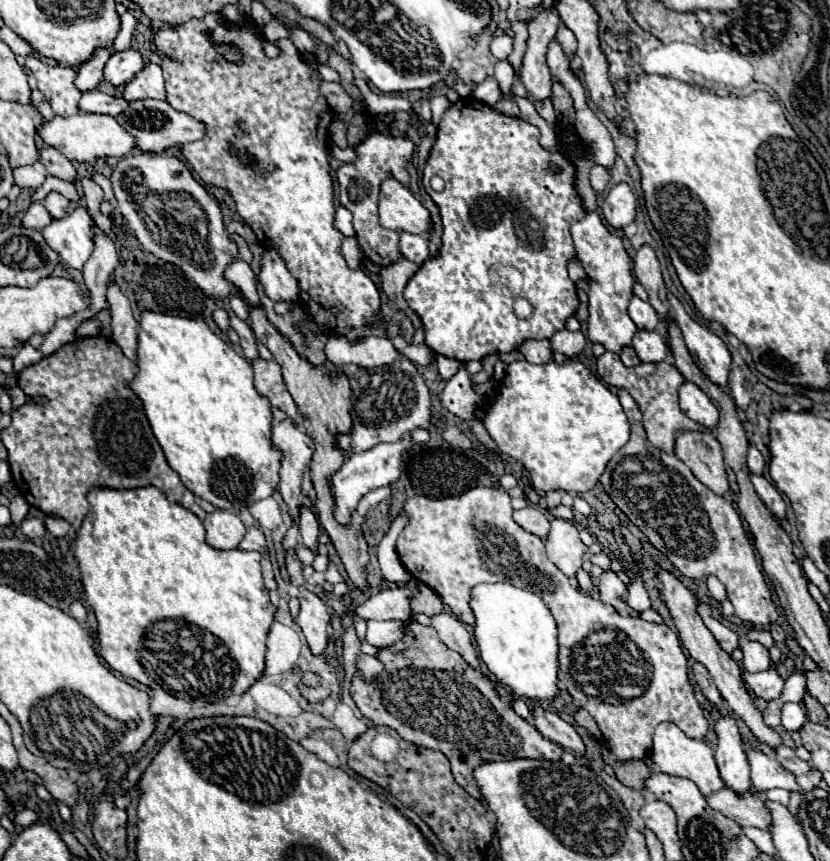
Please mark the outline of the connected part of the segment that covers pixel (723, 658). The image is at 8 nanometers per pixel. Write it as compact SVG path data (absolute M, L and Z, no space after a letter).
M661 571L657 577L659 577L659 581L661 581L661 589L659 589L659 591L661 591L661 599L667 603L669 611L671 611L671 615L673 615L673 621L675 621L675 625L677 625L679 639L681 639L683 647L689 651L689 655L691 655L695 661L699 661L701 665L705 665L705 669L711 673L715 685L719 687L723 699L725 699L725 701L729 703L729 707L747 723L747 727L749 727L751 733L759 739L759 743L765 743L767 747L771 747L773 751L777 751L777 749L781 747L781 737L779 737L779 733L777 733L775 729L771 729L769 725L765 725L761 709L755 705L755 701L753 701L751 695L749 695L749 689L745 687L745 683L743 683L743 679L741 679L741 667L733 661L733 657L731 657L727 651L723 651L723 649L719 647L719 643L715 641L715 637L711 635L711 631L709 631L709 629L703 625L703 621L699 619L699 615L697 615L697 611L695 611L695 597L693 597L693 593L691 593L673 573Z

